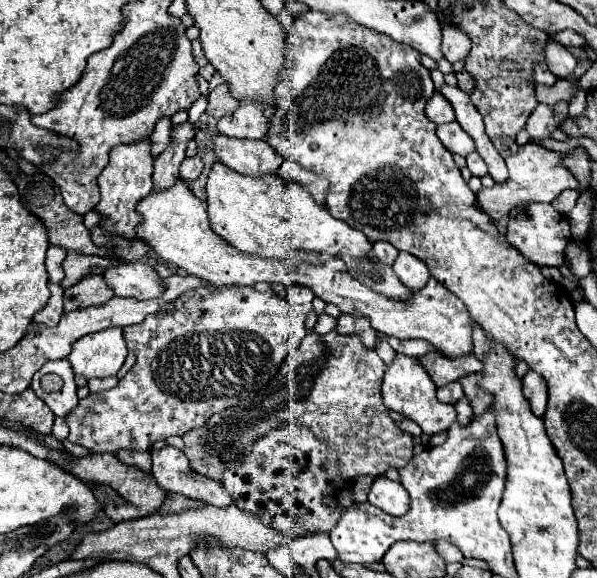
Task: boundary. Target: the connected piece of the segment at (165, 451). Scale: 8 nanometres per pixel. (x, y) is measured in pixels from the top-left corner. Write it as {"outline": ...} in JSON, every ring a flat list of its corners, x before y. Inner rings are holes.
{"outline":[[172,446,152,450,152,476,166,492,182,494,220,508,232,504,232,496,224,490,224,486,196,474,190,468,188,458,184,458,184,452]]}

